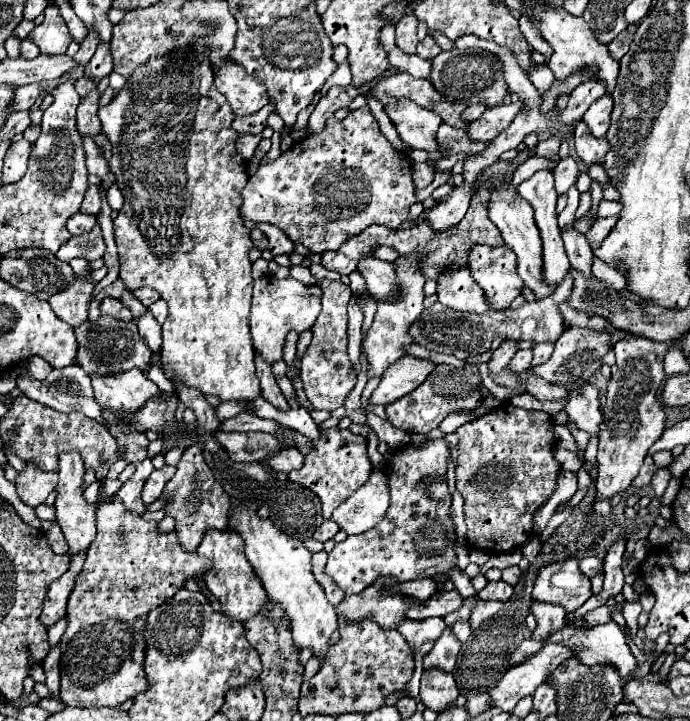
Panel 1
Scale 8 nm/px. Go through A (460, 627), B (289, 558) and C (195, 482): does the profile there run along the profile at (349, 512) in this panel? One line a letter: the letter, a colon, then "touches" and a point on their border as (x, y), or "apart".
A: apart
B: apart
C: apart

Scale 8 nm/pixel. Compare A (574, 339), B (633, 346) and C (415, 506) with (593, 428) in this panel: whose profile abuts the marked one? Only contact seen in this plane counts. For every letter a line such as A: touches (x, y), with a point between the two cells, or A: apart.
A: touches (577, 383)
B: touches (600, 422)
C: apart

